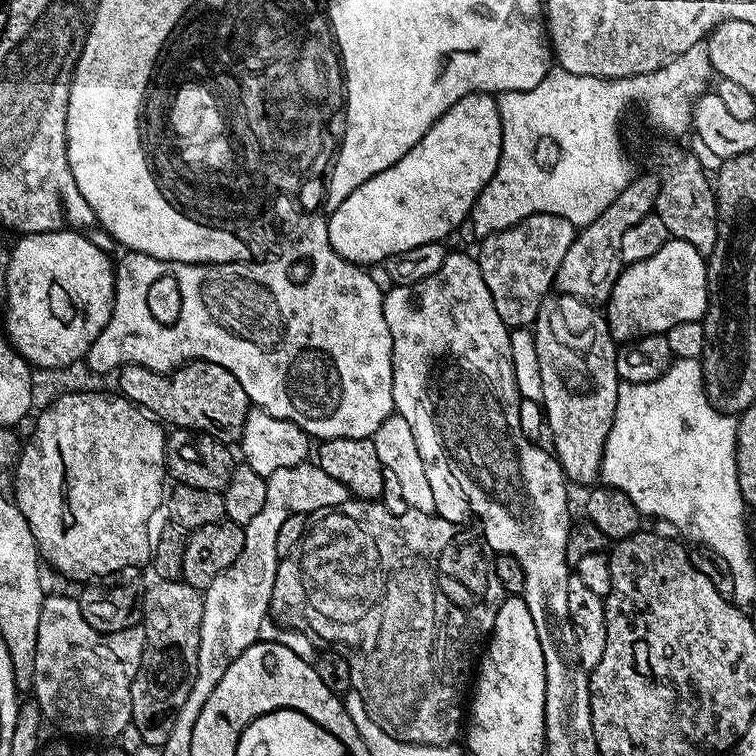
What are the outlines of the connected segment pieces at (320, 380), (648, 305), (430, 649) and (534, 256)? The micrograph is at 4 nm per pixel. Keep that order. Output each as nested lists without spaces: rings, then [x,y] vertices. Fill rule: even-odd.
[[[320,244],[320,248],[316,248],[316,252],[312,252],[312,272],[308,272],[308,276],[312,276],[312,280],[304,280],[304,284],[292,284],[292,280],[288,280],[288,272],[284,272],[284,268],[239,268],[236,264],[183,264],[182,262],[170,262],[169,260],[159,260],[158,258],[150,258],[141,252],[125,251],[121,260],[115,261],[116,270],[116,289],[114,290],[114,310],[110,314],[110,322],[106,322],[106,326],[102,330],[102,334],[98,334],[98,338],[94,338],[94,346],[90,346],[86,357],[86,365],[92,372],[112,372],[124,367],[126,364],[137,364],[138,366],[146,366],[155,372],[170,372],[174,368],[180,367],[181,364],[190,364],[194,360],[205,360],[206,362],[214,362],[218,366],[222,366],[226,370],[230,370],[230,374],[234,374],[234,378],[238,378],[238,382],[242,382],[242,390],[246,390],[249,401],[255,407],[261,408],[266,414],[270,414],[274,418],[282,418],[286,422],[294,422],[294,426],[298,426],[301,430],[308,433],[309,437],[315,438],[317,441],[333,440],[334,438],[362,438],[367,440],[378,430],[378,426],[382,426],[382,422],[386,422],[386,418],[390,418],[394,414],[396,403],[392,397],[392,339],[390,338],[390,326],[386,326],[386,314],[384,313],[384,292],[382,288],[376,285],[376,280],[371,276],[371,271],[365,270],[359,264],[351,264],[350,261],[342,259],[340,255],[332,248],[324,248],[324,244]]]
[[[668,239],[666,246],[642,262],[627,265],[606,301],[608,332],[613,340],[627,342],[639,336],[666,334],[670,326],[691,320],[703,321],[708,311],[708,266],[706,257],[690,242]]]
[[[350,498],[346,502],[342,502],[338,506],[334,506],[330,510],[315,513],[311,517],[312,525],[304,532],[304,537],[289,550],[288,556],[286,555],[281,559],[280,563],[276,566],[276,581],[274,582],[274,594],[272,595],[272,606],[270,609],[271,619],[277,620],[280,624],[285,624],[288,628],[293,628],[296,632],[301,632],[304,636],[313,636],[316,640],[321,640],[321,645],[331,646],[335,651],[340,652],[345,658],[346,662],[350,662],[350,678],[352,679],[351,691],[362,694],[362,702],[364,708],[372,716],[374,722],[378,722],[378,726],[382,726],[382,730],[386,730],[396,740],[401,740],[407,744],[429,744],[430,746],[452,746],[457,743],[456,735],[461,735],[462,725],[466,720],[466,697],[470,692],[470,685],[474,680],[474,667],[477,663],[478,657],[481,655],[482,649],[485,647],[486,641],[492,634],[492,627],[494,626],[494,618],[498,618],[498,610],[500,603],[504,600],[506,593],[502,590],[502,582],[498,582],[498,574],[494,574],[494,556],[490,551],[487,544],[479,535],[476,536],[472,532],[467,532],[464,529],[463,523],[455,524],[446,518],[429,514],[426,512],[413,512],[409,511],[401,516],[390,514],[390,510],[384,508],[380,502],[373,502],[371,500],[361,500],[359,498]]]
[[[534,214],[518,222],[513,228],[507,228],[498,234],[490,234],[479,241],[478,259],[482,278],[486,282],[486,290],[490,290],[490,298],[494,298],[494,310],[498,310],[498,318],[502,318],[507,328],[511,330],[535,325],[538,310],[544,297],[549,295],[553,287],[558,266],[562,266],[562,258],[566,258],[566,250],[570,250],[577,231],[576,225],[561,216]]]

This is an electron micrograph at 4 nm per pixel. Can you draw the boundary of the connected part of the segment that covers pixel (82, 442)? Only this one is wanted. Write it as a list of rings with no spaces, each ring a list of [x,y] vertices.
[[[68,392],[65,394],[60,394],[52,400],[51,404],[47,409],[41,411],[36,417],[36,429],[32,432],[32,437],[29,440],[25,439],[23,441],[20,457],[15,463],[14,475],[16,474],[16,496],[14,492],[14,503],[17,508],[20,509],[21,514],[26,518],[26,522],[30,526],[30,530],[34,534],[36,539],[36,549],[39,550],[41,557],[45,561],[48,560],[61,572],[64,576],[69,576],[72,580],[88,580],[84,582],[92,582],[95,576],[108,576],[111,572],[120,572],[123,568],[136,568],[139,564],[147,565],[152,558],[152,551],[150,550],[150,538],[148,537],[148,523],[150,518],[154,513],[161,511],[162,501],[166,496],[166,487],[164,488],[164,480],[166,481],[166,465],[164,463],[164,445],[166,443],[166,432],[165,429],[160,429],[162,427],[161,421],[159,419],[153,418],[149,413],[145,412],[143,408],[137,406],[137,404],[131,404],[125,396],[119,394],[113,394],[113,396],[107,396],[104,392]]]

